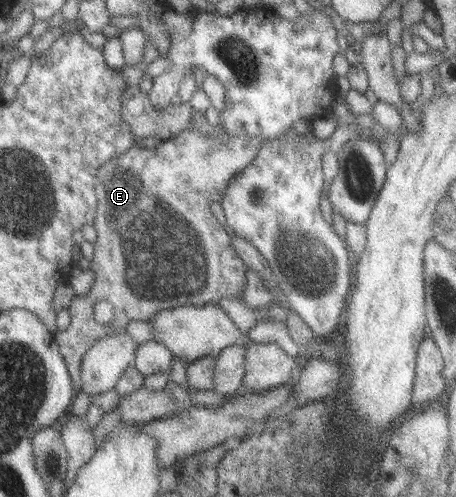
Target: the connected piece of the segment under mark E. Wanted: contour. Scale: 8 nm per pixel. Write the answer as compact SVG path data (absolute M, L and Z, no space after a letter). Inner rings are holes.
M192 111L189 121L189 126L186 126L178 135L175 135L170 140L159 140L159 143L151 148L143 148L137 145L133 145L130 149L127 149L124 153L121 153L116 157L116 163L114 158L112 161L108 161L106 165L100 165L100 169L96 171L96 185L94 185L94 193L96 197L96 209L93 215L93 223L91 224L96 232L96 241L93 244L92 259L89 261L89 270L93 273L93 282L91 288L84 295L75 295L67 307L69 313L69 325L66 326L64 331L56 331L53 334L54 341L56 342L58 351L63 357L66 364L67 372L71 378L72 391L75 396L80 389L80 362L81 357L87 352L87 349L101 337L110 333L120 333L125 331L125 327L128 322L148 322L150 321L160 310L164 308L178 308L180 306L191 305L194 307L200 307L207 303L218 303L221 299L236 299L243 301L243 287L245 284L245 267L242 260L238 257L236 250L232 247L230 237L228 233L224 231L224 227L220 225L218 220L212 216L210 212L210 203L219 201L222 197L223 191L229 183L229 179L235 174L239 174L244 167L246 167L254 156L256 155L258 146L265 141L258 135L228 135L222 131L220 127L210 126L205 120L204 115L198 112ZM168 207L174 215L180 217L180 223L174 223L174 215L168 215ZM98 301L107 301L112 305L113 313L110 321L107 324L98 324L92 318L92 307L94 303Z

